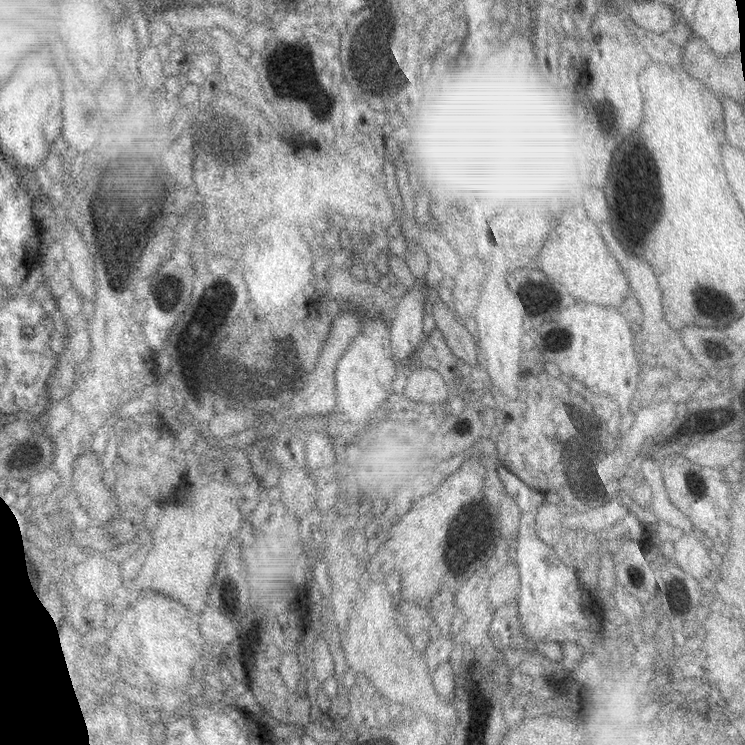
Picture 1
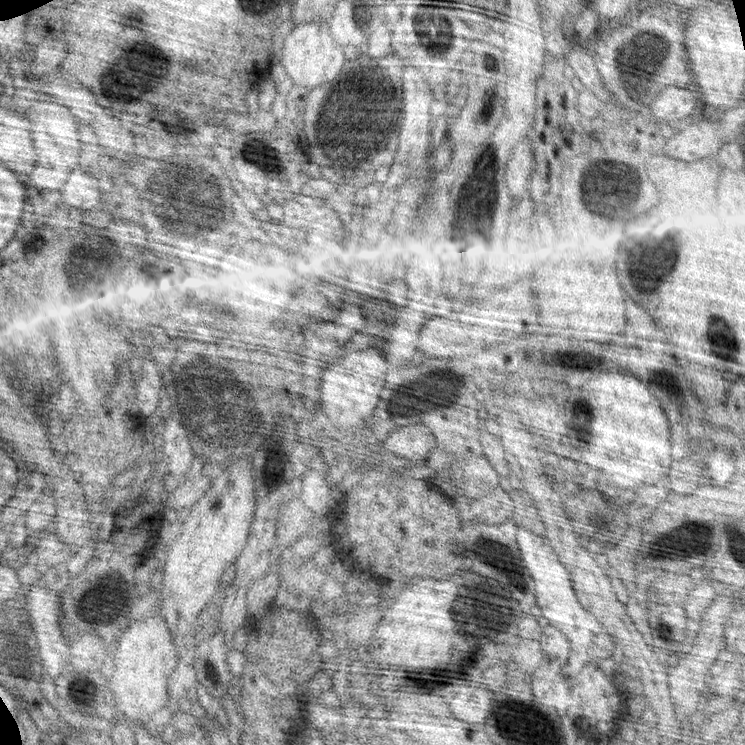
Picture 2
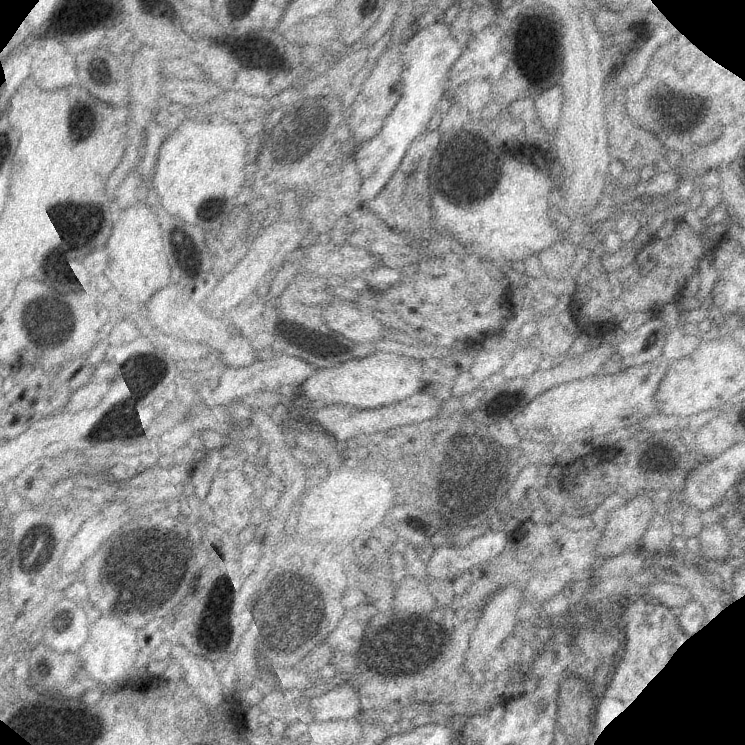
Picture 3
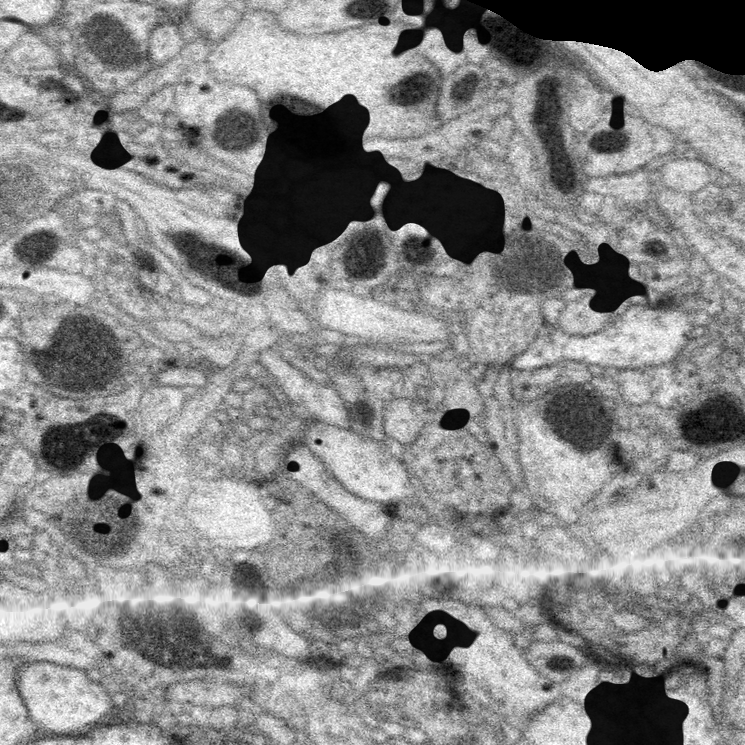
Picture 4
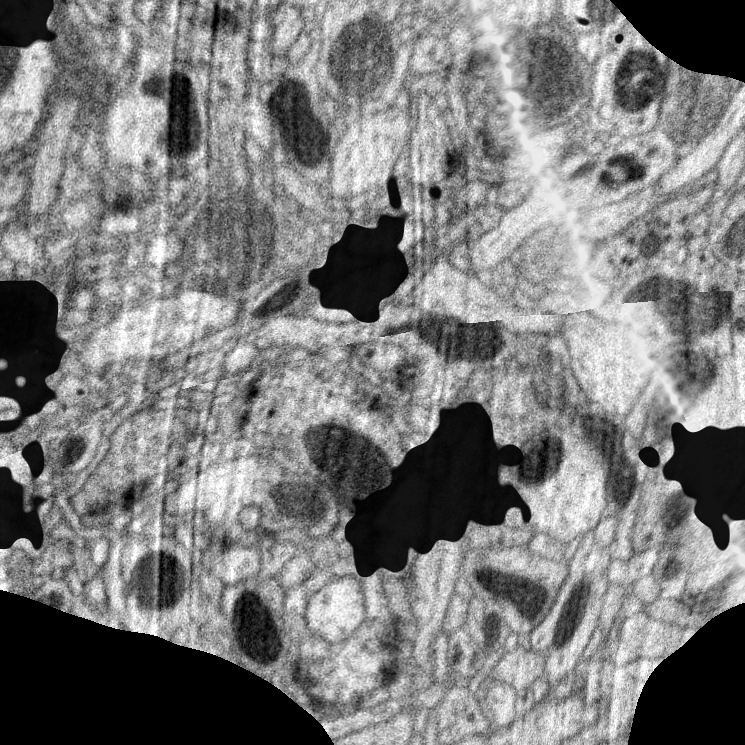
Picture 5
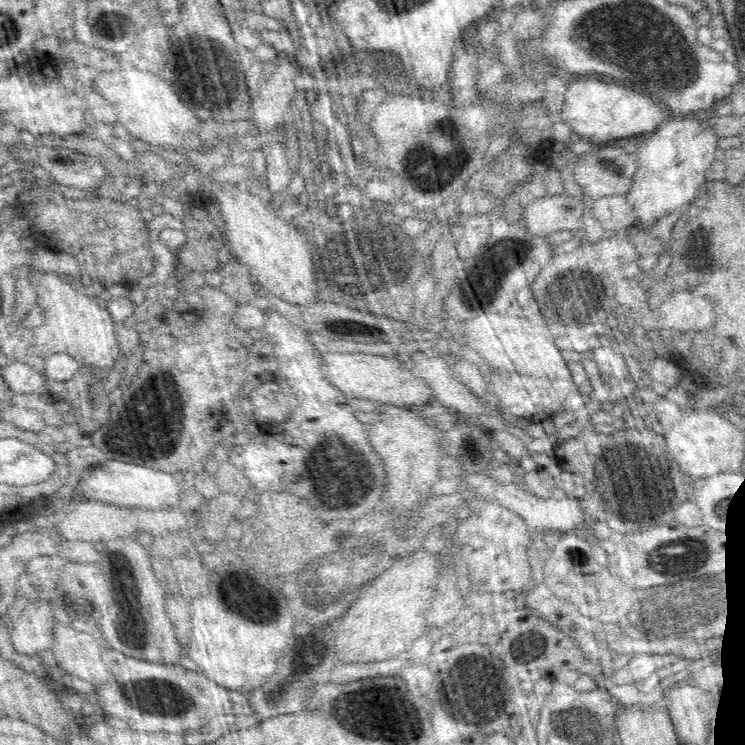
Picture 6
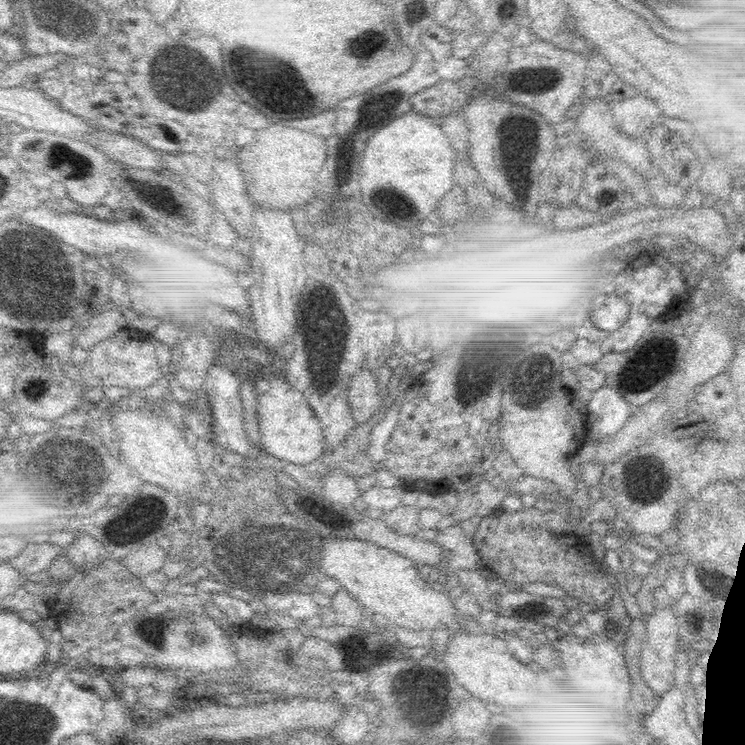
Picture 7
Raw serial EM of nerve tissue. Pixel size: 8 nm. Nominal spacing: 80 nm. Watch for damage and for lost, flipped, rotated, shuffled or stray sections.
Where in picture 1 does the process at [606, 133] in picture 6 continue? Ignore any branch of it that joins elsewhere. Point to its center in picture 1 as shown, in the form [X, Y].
[28, 111]

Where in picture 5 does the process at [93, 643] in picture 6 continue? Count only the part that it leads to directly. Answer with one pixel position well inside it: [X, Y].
[521, 671]

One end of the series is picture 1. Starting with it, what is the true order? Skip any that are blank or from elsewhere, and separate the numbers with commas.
1, 4, 3, 2, 7, 5, 6

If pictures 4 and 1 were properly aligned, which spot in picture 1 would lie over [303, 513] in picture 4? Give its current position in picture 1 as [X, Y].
[302, 326]

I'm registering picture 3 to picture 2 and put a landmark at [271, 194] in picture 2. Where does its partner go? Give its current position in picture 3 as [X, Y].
[229, 555]

